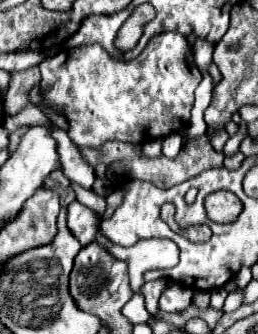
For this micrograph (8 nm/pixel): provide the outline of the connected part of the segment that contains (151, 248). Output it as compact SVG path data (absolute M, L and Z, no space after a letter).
M97 227L95 241L103 249L107 249L113 257L119 257L121 261L127 263L133 291L139 291L139 287L143 285L145 271L172 268L179 262L180 250L173 241L168 239L141 240L131 247L124 248L113 245Z

